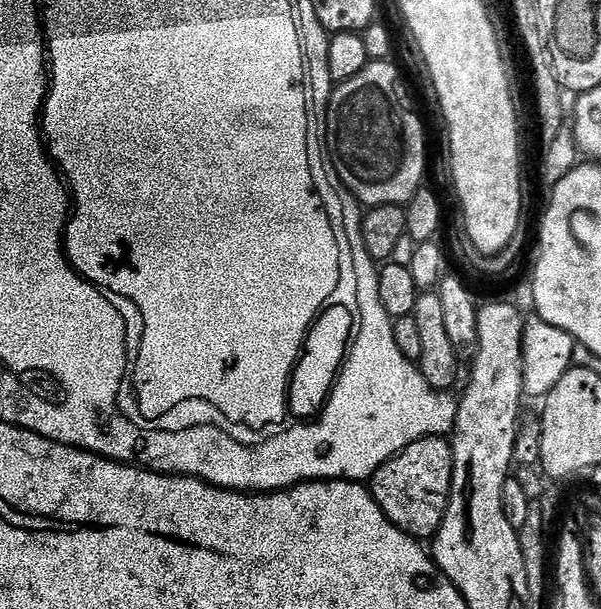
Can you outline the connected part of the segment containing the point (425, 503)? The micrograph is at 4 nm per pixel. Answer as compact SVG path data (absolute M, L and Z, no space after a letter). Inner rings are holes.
M444 437L421 438L384 462L371 479L373 498L399 529L418 540L436 535L449 509L453 489L453 448Z

